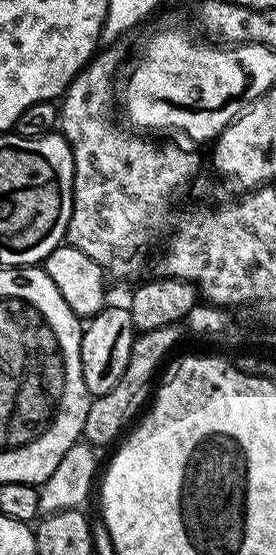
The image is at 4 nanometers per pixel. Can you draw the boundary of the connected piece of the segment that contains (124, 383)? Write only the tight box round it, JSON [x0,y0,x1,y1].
[83,325,185,445]

